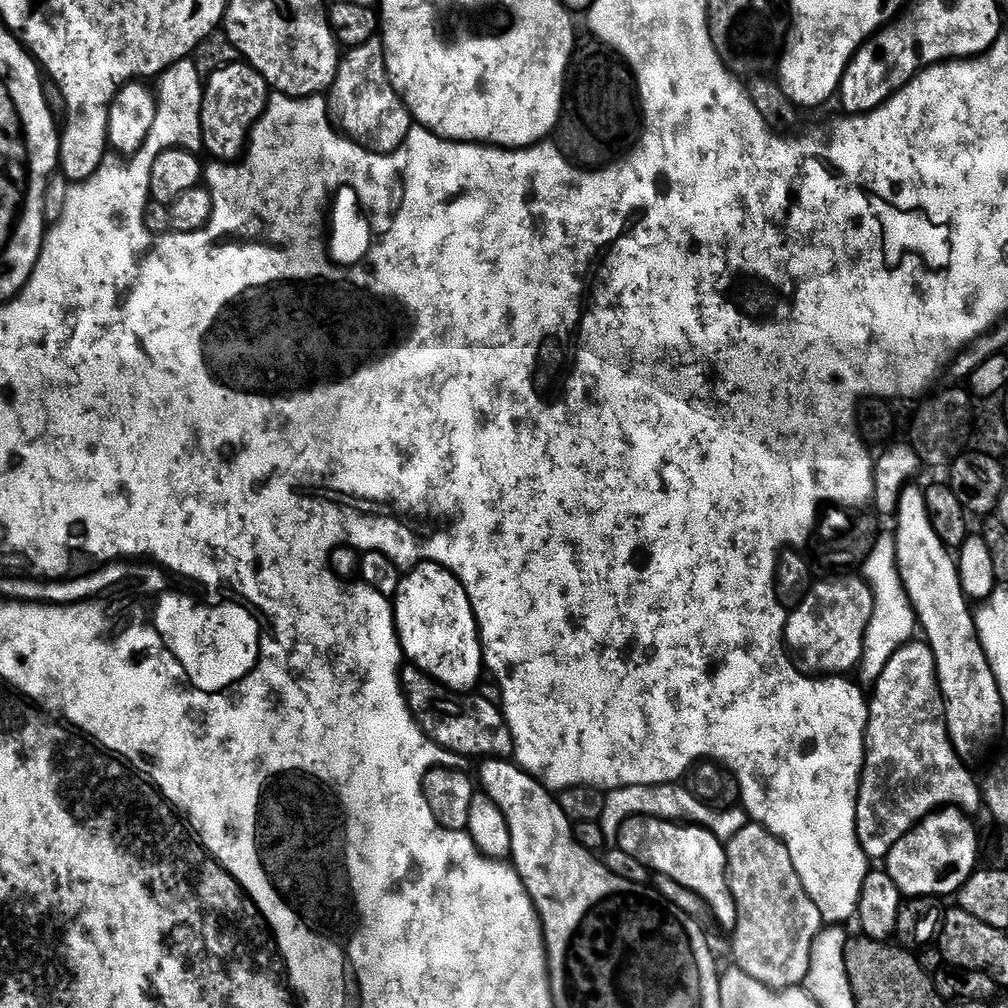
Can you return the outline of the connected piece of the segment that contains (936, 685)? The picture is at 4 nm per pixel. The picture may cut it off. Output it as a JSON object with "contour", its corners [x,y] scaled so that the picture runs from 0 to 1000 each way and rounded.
{"contour":[[[897,637],[893,639],[890,646],[879,657],[878,664],[875,665],[873,671],[867,675],[869,684],[863,687],[861,723],[857,726],[857,763],[853,769],[853,787],[849,793],[849,826],[853,832],[854,839],[859,843],[863,839],[863,831],[867,827],[867,821],[869,821],[871,813],[879,806],[877,780],[879,780],[881,770],[895,770],[895,784],[901,784],[901,778],[903,780],[919,778],[919,780],[923,780],[923,784],[927,782],[927,788],[929,788],[929,778],[937,778],[937,784],[946,782],[946,788],[950,788],[950,792],[948,790],[940,792],[940,798],[938,794],[935,794],[935,802],[951,800],[953,803],[961,804],[960,802],[970,801],[972,794],[974,795],[974,782],[971,777],[964,782],[954,782],[954,780],[948,780],[938,770],[931,770],[931,768],[921,764],[921,760],[925,760],[929,756],[935,756],[935,752],[942,754],[940,750],[948,747],[948,745],[938,744],[938,740],[942,740],[944,737],[935,736],[933,734],[935,728],[919,728],[919,726],[940,726],[940,721],[937,711],[937,694],[933,690],[933,678],[929,672],[929,654],[925,648],[925,643],[919,637],[909,638]]]}

